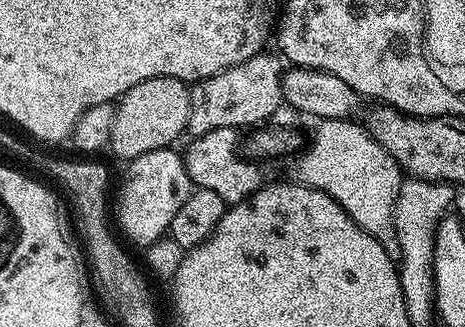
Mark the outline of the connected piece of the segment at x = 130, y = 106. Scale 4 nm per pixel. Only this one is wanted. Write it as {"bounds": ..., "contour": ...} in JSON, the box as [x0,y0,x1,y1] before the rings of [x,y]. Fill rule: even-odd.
{"bounds":[108,76,190,162],"contour":[[[170,76],[147,78],[147,82],[131,86],[131,90],[124,92],[116,101],[117,113],[111,126],[108,151],[113,151],[122,162],[128,162],[143,154],[151,154],[151,150],[176,145],[176,140],[186,135],[189,126],[189,90],[190,85],[186,81]]]}

